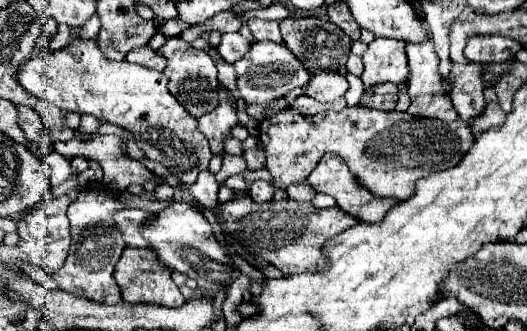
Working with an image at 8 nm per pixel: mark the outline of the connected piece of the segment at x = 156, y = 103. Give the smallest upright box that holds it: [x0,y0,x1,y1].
[19,40,211,186]

